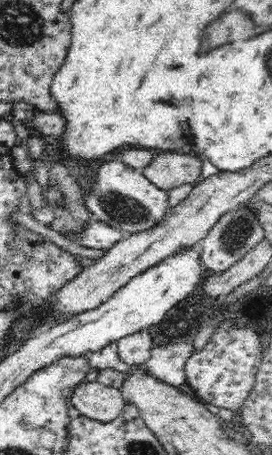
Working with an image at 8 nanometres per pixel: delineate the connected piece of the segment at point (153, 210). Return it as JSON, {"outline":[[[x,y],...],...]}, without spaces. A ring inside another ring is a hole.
{"outline":[[[118,160],[106,162],[96,170],[92,187],[84,193],[84,205],[94,213],[95,220],[131,234],[154,228],[165,218],[170,208],[168,191],[152,184],[139,170]]]}

